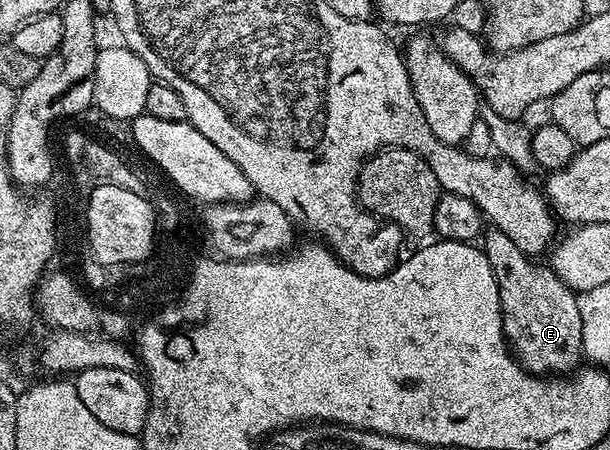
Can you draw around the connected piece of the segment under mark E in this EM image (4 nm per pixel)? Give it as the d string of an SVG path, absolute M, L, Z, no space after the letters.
M490 227L484 233L484 240L483 251L491 270L495 274L495 282L499 286L503 335L511 345L521 367L526 372L534 374L572 373L583 360L578 293L570 288L568 284L564 284L553 273L552 267L545 265L544 268L543 265L536 264L538 262L536 259L530 258L523 250L515 246L508 234L501 232L497 227Z

